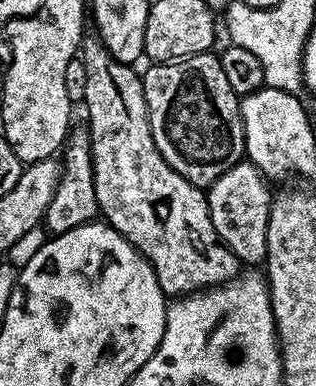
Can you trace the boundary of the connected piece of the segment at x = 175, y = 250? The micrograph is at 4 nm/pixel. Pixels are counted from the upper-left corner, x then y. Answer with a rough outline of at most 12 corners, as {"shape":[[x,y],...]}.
{"shape":[[83,38],[101,218],[163,295],[240,260],[152,141],[141,74]]}

